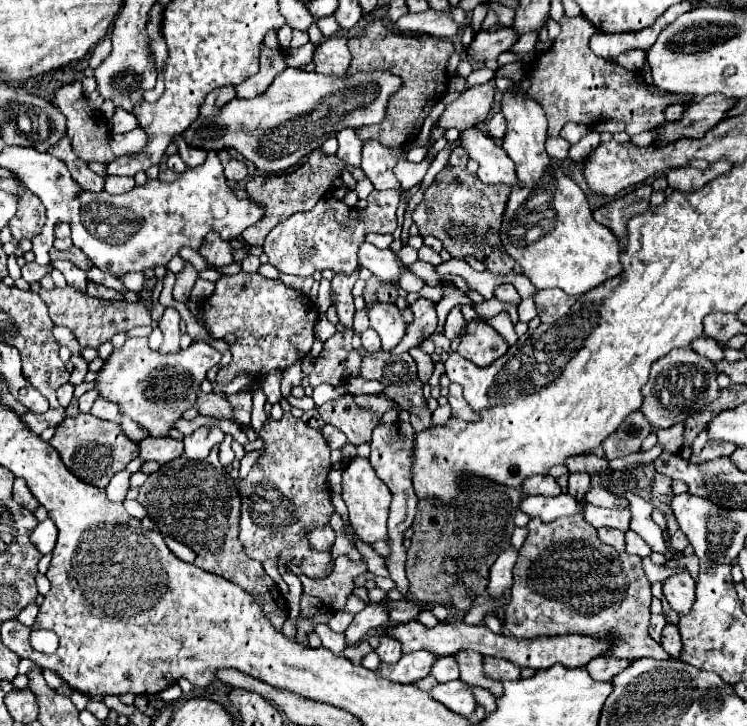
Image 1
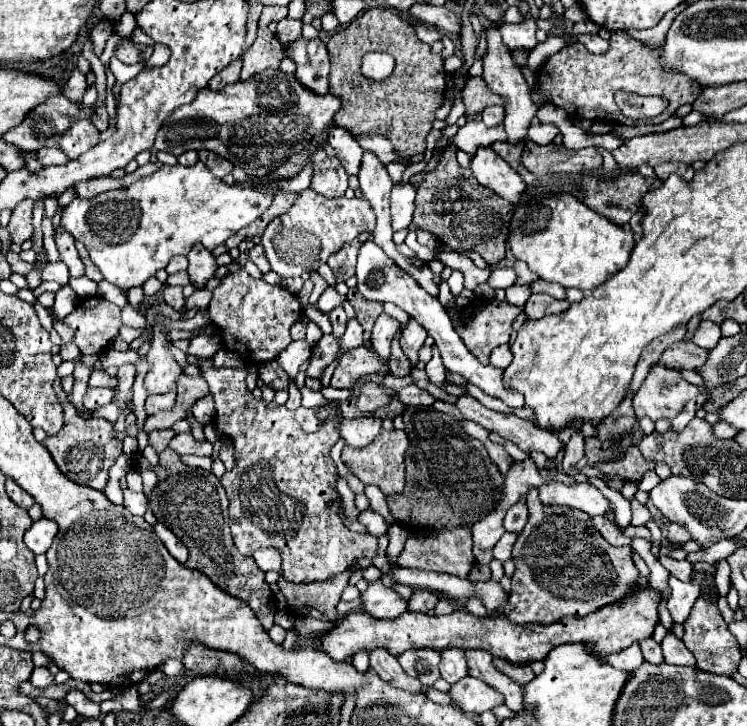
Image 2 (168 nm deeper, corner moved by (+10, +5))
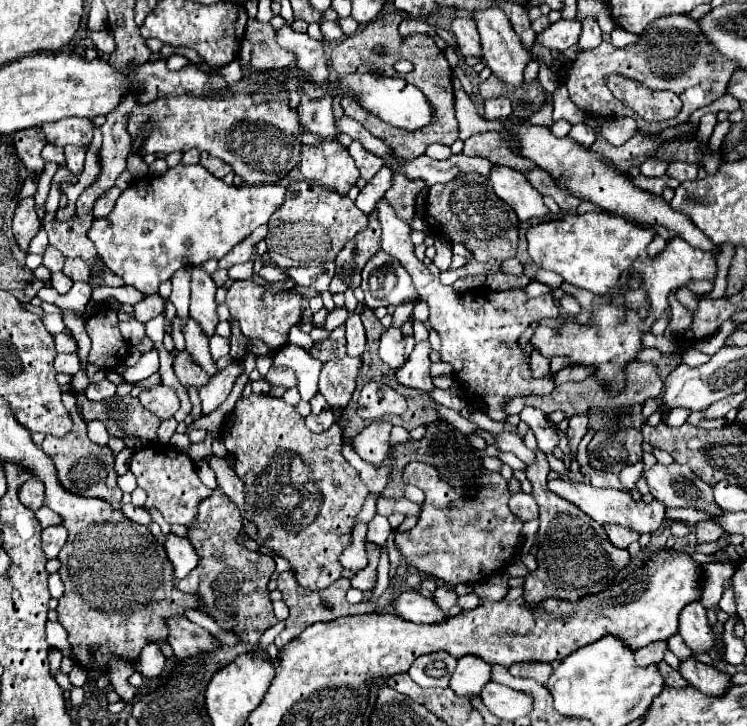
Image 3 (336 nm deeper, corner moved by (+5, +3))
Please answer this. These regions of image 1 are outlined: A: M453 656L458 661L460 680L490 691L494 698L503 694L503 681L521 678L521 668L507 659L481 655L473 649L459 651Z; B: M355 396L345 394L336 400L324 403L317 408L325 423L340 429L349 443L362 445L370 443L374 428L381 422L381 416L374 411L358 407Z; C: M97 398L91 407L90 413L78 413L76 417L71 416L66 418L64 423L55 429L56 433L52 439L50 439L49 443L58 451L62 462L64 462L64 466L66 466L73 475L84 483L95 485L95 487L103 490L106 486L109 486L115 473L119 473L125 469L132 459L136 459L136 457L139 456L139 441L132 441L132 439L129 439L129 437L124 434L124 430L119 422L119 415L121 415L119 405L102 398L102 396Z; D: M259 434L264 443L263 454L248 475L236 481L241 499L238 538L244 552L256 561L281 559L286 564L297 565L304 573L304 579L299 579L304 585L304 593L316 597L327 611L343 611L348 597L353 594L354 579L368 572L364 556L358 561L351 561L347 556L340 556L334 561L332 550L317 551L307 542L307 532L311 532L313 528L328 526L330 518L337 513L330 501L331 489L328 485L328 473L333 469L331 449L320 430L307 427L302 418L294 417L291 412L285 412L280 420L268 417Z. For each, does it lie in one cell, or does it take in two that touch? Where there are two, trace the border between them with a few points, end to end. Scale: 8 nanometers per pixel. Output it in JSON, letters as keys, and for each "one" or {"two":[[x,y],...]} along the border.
{"A":{"two":[[485,656],[483,658],[484,671],[495,680],[502,682]]},"B":"one","C":{"two":[[90,413],[98,418],[118,422]]},"D":{"two":[[335,561],[332,570],[325,577],[309,578],[304,575]]}}

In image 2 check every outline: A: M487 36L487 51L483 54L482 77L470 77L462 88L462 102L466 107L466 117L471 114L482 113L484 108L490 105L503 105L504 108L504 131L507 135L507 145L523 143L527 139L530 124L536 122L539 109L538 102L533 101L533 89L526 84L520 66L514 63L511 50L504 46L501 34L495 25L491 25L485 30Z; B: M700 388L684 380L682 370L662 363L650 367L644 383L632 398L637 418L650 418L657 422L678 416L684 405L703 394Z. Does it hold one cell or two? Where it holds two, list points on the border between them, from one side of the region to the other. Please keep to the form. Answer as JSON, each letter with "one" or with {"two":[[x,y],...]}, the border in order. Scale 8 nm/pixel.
{"A":{"two":[[482,77],[482,81],[501,99],[503,104]]},"B":"one"}

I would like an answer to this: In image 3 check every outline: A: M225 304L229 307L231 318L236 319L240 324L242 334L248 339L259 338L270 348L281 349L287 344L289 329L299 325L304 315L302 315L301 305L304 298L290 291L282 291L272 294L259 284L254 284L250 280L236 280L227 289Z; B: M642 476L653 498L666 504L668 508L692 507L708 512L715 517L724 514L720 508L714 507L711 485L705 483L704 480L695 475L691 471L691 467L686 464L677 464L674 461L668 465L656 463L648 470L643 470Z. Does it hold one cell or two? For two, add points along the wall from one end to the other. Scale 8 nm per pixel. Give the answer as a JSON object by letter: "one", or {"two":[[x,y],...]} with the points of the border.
{"A":"one","B":"one"}

